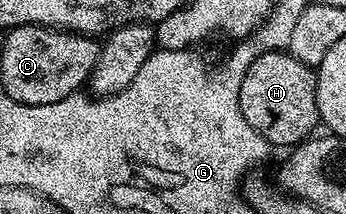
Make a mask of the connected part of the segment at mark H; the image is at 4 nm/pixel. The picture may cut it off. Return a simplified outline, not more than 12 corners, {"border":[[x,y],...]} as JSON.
{"border":[[265,52],[241,80],[241,116],[272,147],[320,125],[316,71]]}

